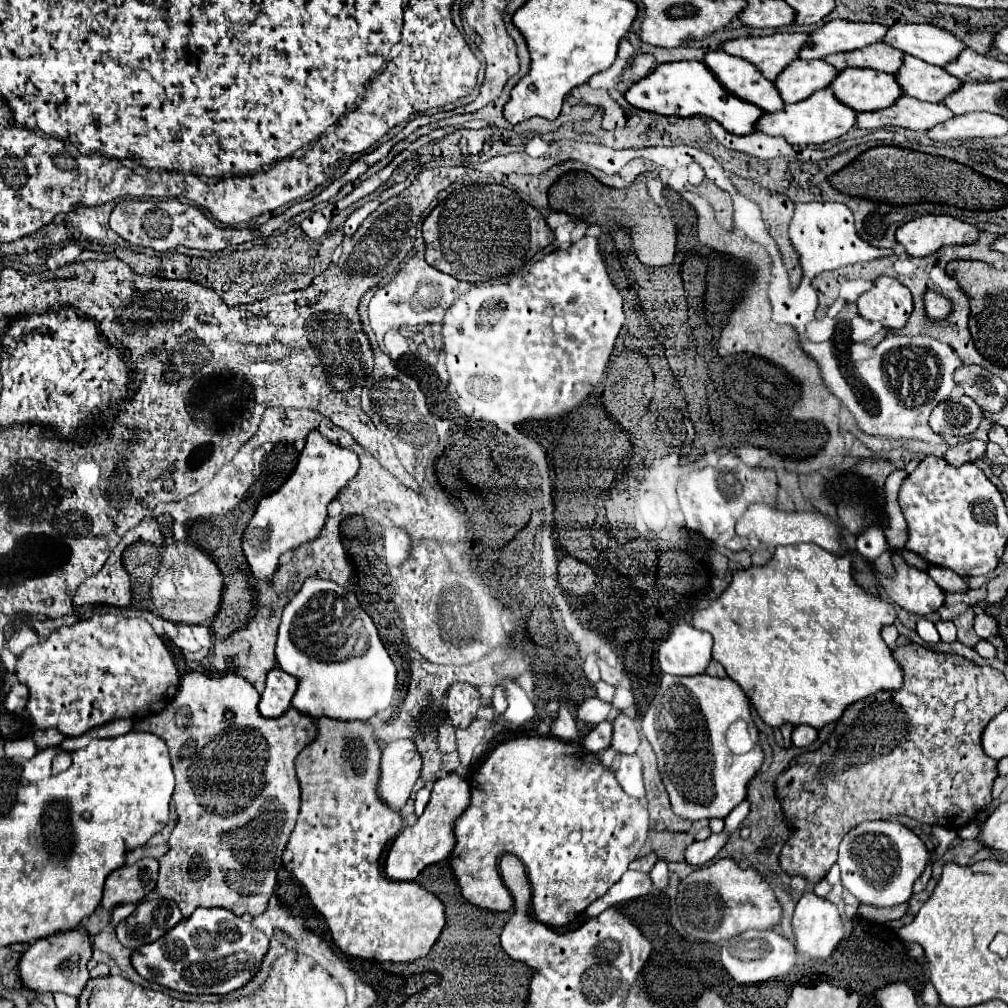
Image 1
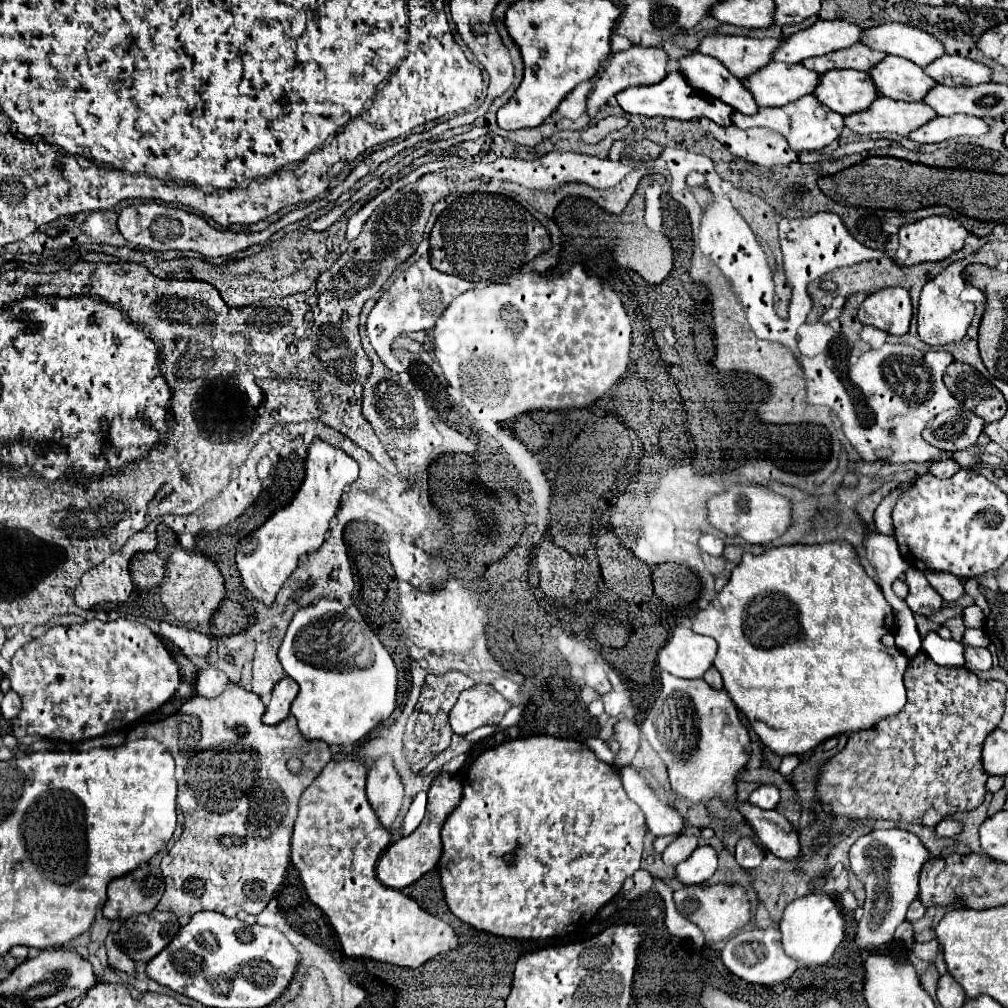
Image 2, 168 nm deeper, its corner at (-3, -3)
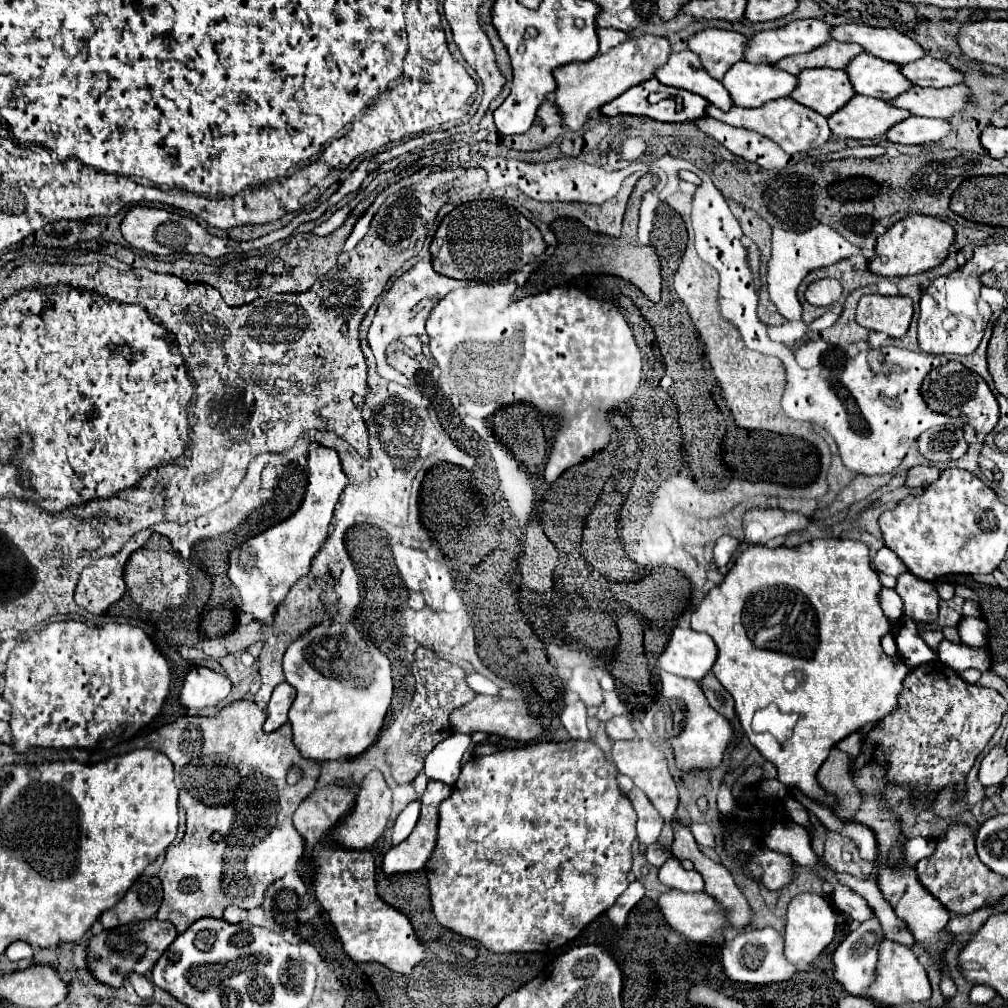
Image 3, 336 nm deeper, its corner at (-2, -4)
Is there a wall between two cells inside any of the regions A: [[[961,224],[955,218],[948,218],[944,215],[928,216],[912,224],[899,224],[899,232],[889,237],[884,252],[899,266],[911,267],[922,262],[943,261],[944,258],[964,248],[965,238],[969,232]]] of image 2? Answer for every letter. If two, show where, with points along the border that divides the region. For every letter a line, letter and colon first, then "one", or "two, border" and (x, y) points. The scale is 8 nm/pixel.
A: one

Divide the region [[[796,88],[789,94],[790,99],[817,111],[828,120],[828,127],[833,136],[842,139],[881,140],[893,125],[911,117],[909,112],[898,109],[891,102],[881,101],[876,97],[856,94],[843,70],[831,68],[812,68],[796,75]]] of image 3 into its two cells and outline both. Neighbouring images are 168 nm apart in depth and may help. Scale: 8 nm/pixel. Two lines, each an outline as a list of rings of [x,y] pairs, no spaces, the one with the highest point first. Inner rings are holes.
[[[812,68],[796,75],[796,88],[789,94],[790,99],[817,111],[820,115],[828,118],[836,113],[837,110],[843,109],[848,101],[857,95],[848,79],[848,74],[843,70],[831,68]]]
[[[857,94],[827,120],[835,137],[880,141],[888,129],[908,117],[911,117],[909,112],[894,107],[891,102]]]

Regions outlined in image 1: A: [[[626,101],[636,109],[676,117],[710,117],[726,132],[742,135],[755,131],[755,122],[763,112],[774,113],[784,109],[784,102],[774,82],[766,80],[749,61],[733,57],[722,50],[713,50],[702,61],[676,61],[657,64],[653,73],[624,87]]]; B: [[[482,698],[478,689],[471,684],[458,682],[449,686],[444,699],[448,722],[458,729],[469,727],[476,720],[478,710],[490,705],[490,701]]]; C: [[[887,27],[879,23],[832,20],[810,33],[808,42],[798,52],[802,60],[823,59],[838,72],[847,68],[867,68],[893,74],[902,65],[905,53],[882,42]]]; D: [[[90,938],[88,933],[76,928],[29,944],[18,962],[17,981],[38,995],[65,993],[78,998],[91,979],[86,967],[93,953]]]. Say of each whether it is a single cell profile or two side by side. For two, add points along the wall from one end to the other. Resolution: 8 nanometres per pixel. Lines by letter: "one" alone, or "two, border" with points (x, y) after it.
A: two, border (701, 61), (725, 91), (763, 111)
B: one
C: two, border (881, 42), (873, 42), (855, 50), (834, 52), (822, 58)
D: one

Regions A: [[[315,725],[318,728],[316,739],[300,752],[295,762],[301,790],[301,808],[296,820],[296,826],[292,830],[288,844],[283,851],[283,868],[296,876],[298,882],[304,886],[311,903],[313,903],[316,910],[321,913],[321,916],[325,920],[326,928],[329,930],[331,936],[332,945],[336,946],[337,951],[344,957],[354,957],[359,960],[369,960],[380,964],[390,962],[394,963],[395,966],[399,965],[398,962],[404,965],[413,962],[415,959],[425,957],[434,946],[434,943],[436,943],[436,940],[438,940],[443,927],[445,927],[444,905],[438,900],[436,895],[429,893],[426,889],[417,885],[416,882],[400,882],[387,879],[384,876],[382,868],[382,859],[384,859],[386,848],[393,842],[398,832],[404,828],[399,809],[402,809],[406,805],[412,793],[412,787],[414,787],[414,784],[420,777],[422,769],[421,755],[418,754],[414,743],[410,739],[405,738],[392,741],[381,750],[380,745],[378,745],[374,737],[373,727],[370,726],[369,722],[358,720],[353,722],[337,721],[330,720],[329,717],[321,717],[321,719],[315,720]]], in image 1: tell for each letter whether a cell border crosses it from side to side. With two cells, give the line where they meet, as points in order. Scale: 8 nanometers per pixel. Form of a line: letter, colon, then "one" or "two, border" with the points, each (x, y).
A: two, border (381, 750), (376, 794), (389, 808), (398, 810)

